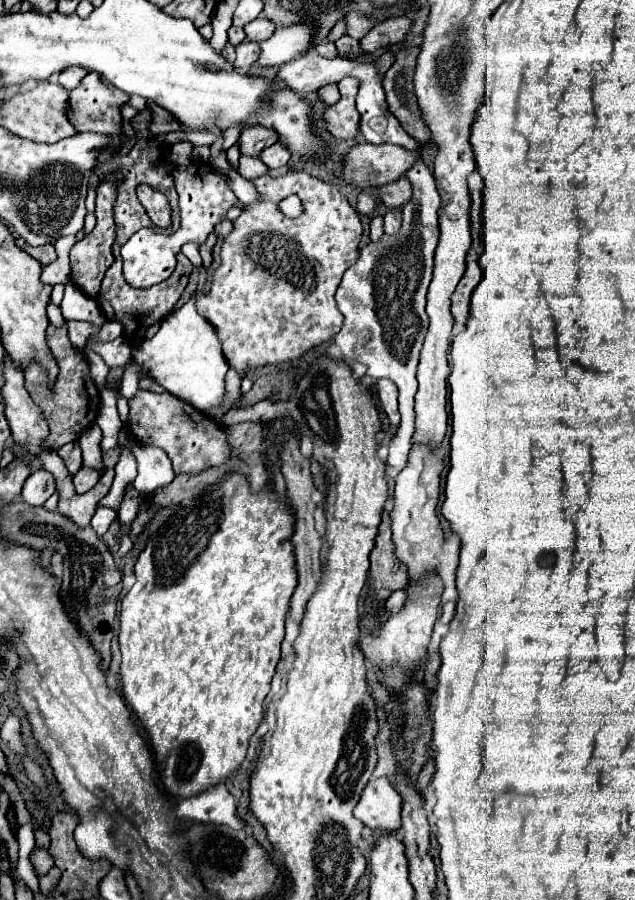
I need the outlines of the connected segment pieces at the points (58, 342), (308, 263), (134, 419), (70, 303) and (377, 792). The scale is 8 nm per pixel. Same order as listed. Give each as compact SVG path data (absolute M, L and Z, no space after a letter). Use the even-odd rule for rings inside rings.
M49 323L49 327L47 327L47 345L49 345L49 349L51 349L57 365L59 365L57 381L55 381L53 389L49 389L49 377L47 377L45 367L41 367L39 363L31 361L29 367L25 367L25 389L29 391L29 395L35 401L35 405L43 409L43 417L45 417L45 421L49 425L49 435L43 441L43 447L57 451L65 443L77 441L79 435L87 427L91 427L95 423L95 419L93 421L89 419L89 411L91 411L89 407L90 405L97 405L91 399L91 390L94 391L96 388L94 384L87 383L90 380L89 363L85 359L85 355L71 345L65 325L63 327L55 327L53 323Z
M289 171L283 177L263 175L253 181L261 193L261 201L243 207L243 213L233 221L235 229L223 239L221 267L213 273L211 291L197 295L197 311L217 329L223 345L223 355L241 375L251 367L265 363L293 361L309 349L333 339L343 325L343 315L335 303L335 291L343 273L359 259L361 219L337 187L319 181L303 171ZM287 195L297 195L303 203L303 215L287 219L277 209L277 203Z
M145 389L137 391L137 395L129 399L127 425L131 439L135 439L139 445L161 447L173 461L175 473L197 475L209 467L223 465L233 451L233 447L227 443L225 427L219 421L209 419L205 413L197 411L183 399L171 395L169 391L165 393L153 393Z
M73 283L65 285L65 297L61 301L61 311L65 319L77 319L77 321L89 321L93 325L105 323L105 315L99 309L95 299L89 299L83 291L77 291Z
M387 777L369 781L353 815L379 833L395 833L401 829L401 795Z

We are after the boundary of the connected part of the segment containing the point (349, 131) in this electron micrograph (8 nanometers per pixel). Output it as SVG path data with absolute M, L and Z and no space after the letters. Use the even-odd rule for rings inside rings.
M345 77L339 81L341 99L327 109L323 115L327 121L327 129L339 139L357 139L361 141L359 133L359 113L355 109L355 95L357 95L357 79Z

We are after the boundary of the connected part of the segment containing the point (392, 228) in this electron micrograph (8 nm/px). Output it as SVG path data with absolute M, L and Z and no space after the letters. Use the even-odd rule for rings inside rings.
M399 211L387 213L385 215L385 233L395 235L395 233L399 233L399 227L401 227L401 213Z

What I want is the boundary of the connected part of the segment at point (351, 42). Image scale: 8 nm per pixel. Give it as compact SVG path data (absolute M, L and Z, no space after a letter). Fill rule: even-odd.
M343 35L337 43L337 51L341 57L349 57L349 59L355 59L357 55L361 55L361 47L359 47L359 41L349 37L349 35Z

